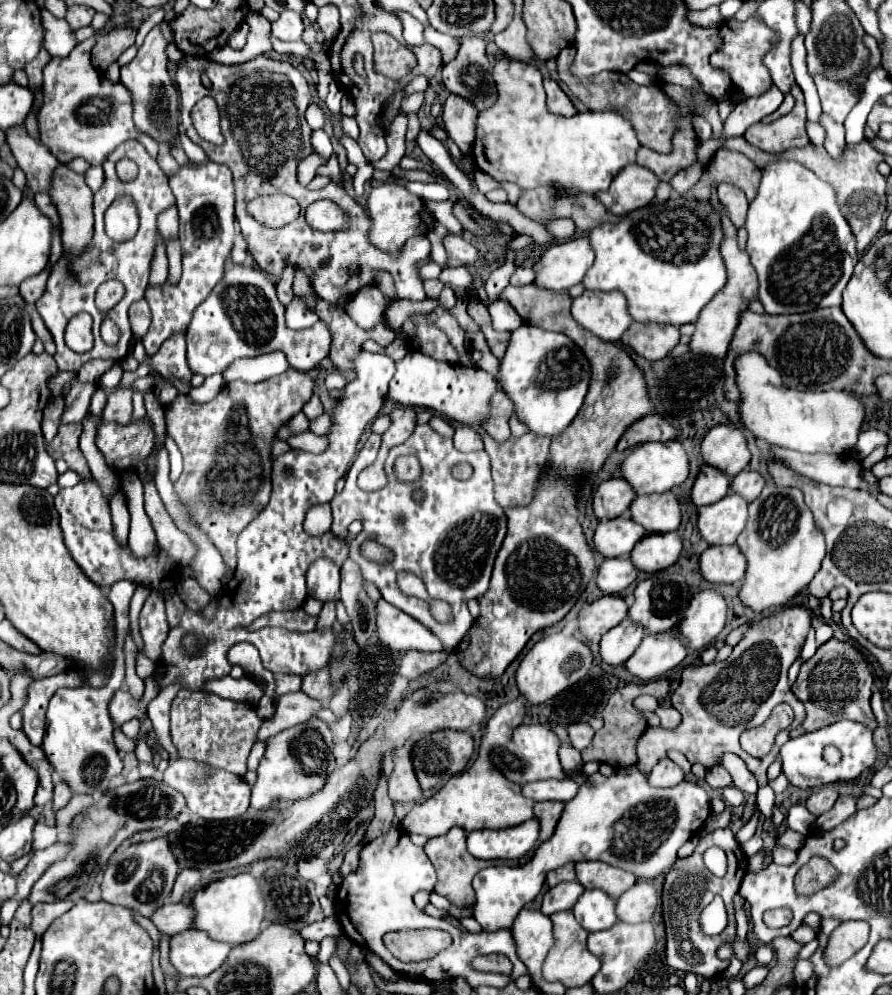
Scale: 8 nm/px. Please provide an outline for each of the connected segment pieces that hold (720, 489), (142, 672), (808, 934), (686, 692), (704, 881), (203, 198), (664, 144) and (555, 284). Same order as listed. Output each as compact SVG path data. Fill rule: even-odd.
M703 465L695 485L691 487L691 501L695 507L703 507L703 505L711 505L719 499L723 499L729 493L729 479L723 471L711 467L711 465Z
M137 653L137 657L135 657L135 671L137 671L137 675L141 677L141 679L147 679L153 671L155 671L155 663L149 659L149 657L145 657L143 653Z
M801 925L797 931L793 931L793 935L791 935L795 941L799 941L801 945L807 945L809 941L813 941L815 937L817 937L817 933L813 931L813 929L809 929L807 925Z
M789 607L767 619L751 621L751 629L735 645L733 653L725 661L685 667L681 675L683 681L671 693L673 707L681 713L681 723L675 729L679 747L653 747L653 729L649 727L647 733L643 733L643 737L637 743L639 771L651 773L651 769L663 757L667 757L669 751L679 751L689 759L691 765L699 763L707 769L717 765L723 753L735 753L745 761L749 771L755 775L759 787L767 785L767 767L777 759L779 751L771 751L763 759L755 759L741 749L739 735L745 729L763 725L771 715L771 711L775 709L775 705L783 701L795 707L797 725L805 719L803 703L801 701L795 703L795 695L789 689L787 669L799 657L805 637L809 633L809 627L811 627L811 611L805 607ZM687 739L691 747L683 747Z
M717 829L709 835L705 835L699 841L699 845L695 847L693 855L675 861L675 865L667 871L665 883L663 883L663 919L665 919L665 927L667 927L667 965L671 965L673 969L679 969L683 973L695 973L705 979L711 979L729 967L729 961L723 961L717 957L717 949L723 943L735 941L737 923L735 923L735 913L733 913L733 897L739 891L745 871L747 871L747 857L741 851L741 845L735 841L735 835L731 833L731 829ZM713 845L721 847L727 855L725 877L715 877L703 863L703 851ZM715 895L721 895L725 899L727 913L729 913L729 925L719 935L705 935L699 927L699 915L701 915L703 907L709 905Z
M209 161L207 165L197 165L195 169L191 167L181 167L171 179L169 185L173 189L175 195L175 205L179 209L179 243L181 243L181 279L179 283L173 287L169 283L163 283L159 287L147 287L145 289L145 299L151 307L153 313L153 323L147 331L147 335L141 339L145 351L152 356L156 353L163 341L175 333L175 331L185 331L193 311L197 305L201 305L207 295L211 293L211 289L221 281L223 277L223 263L229 257L229 251L233 247L233 237L235 237L235 213L233 213L233 203L235 203L235 195L233 195L233 177L231 171L225 165L217 165L213 161Z
M567 47L559 53L557 57L557 71L559 71L559 77L569 85L569 89L591 109L591 111L603 111L603 109L615 109L617 113L621 113L623 117L627 117L627 121L631 121L635 133L637 133L637 139L641 145L645 147L651 147L659 153L669 153L671 151L671 135L675 131L673 127L673 121L675 117L679 115L687 115L689 109L681 109L681 107L675 107L663 93L657 85L649 85L649 87L643 87L643 85L637 85L633 83L627 75L623 73L613 73L613 71L607 71L607 73L597 73L595 77L575 77L571 73L571 61L575 59L575 47Z
M587 235L551 245L543 257L533 265L535 285L551 291L567 291L581 283L591 267L595 253Z

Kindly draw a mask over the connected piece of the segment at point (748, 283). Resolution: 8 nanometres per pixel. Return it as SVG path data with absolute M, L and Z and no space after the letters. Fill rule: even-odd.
M723 215L723 245L721 245L721 253L723 253L723 263L727 265L727 285L723 289L723 293L717 293L699 313L699 319L695 323L695 333L689 341L689 351L695 355L709 355L709 357L725 357L729 341L737 329L739 323L739 315L743 309L747 309L747 301L749 299L757 299L757 275L755 269L749 261L749 255L739 249L737 245L737 229L733 227L733 223L727 219L727 215Z

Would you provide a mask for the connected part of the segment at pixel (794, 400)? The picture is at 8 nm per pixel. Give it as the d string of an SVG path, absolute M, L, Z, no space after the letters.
M756 351L743 353L735 361L737 387L741 399L737 403L741 423L761 441L795 449L801 453L851 453L861 433L865 417L857 397L845 391L807 391L799 393L777 381L777 371Z

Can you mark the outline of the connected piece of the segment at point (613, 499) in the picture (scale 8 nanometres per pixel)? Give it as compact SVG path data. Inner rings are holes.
M613 477L603 481L593 493L593 513L597 519L615 519L629 509L633 499L631 485L621 477Z

